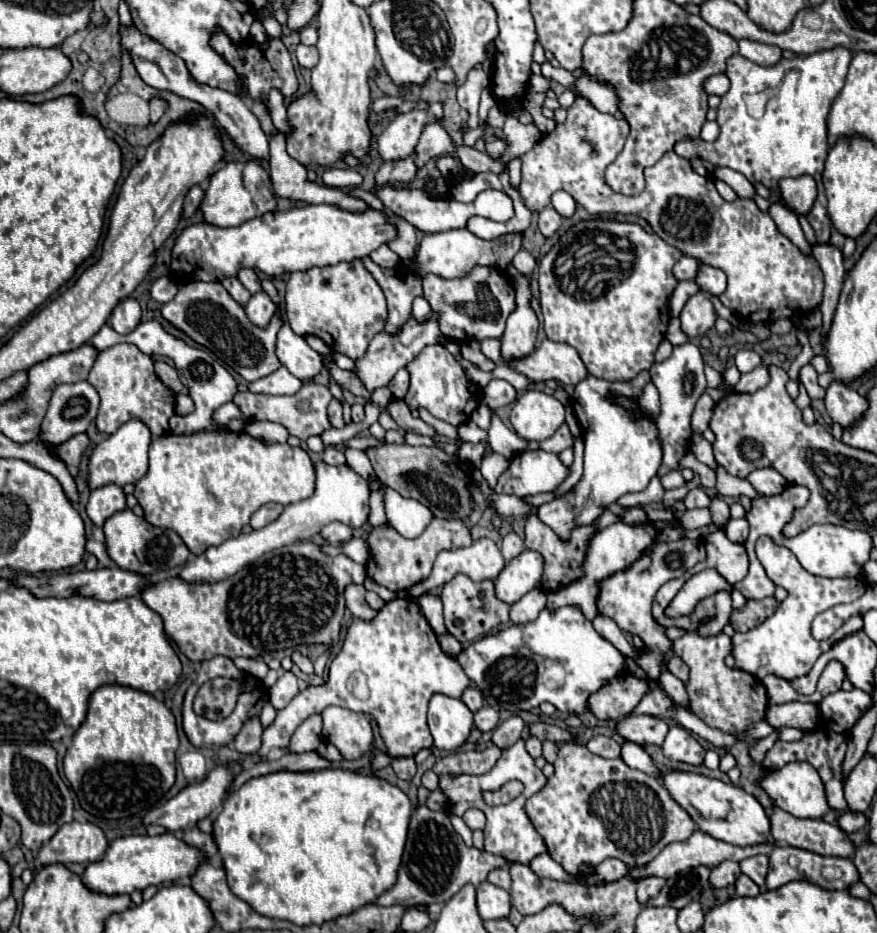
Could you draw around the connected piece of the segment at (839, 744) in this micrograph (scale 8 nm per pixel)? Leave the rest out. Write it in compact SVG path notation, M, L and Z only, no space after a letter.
M815 730L815 732L803 736L797 742L777 740L775 746L765 754L763 766L767 770L779 770L779 768L783 768L789 762L797 762L797 760L809 762L819 772L819 776L821 776L821 780L825 784L829 806L835 808L835 810L839 810L839 812L845 812L847 810L847 802L845 802L845 796L843 796L843 768L841 768L845 752L847 752L847 736L837 734L833 730Z

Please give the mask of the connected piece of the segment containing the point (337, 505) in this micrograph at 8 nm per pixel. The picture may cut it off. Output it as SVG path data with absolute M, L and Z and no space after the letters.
M319 460L315 464L315 472L317 472L317 482L315 482L315 494L311 498L285 506L283 514L279 516L279 522L271 522L271 526L265 526L263 530L253 530L251 534L241 534L239 538L229 538L221 546L207 548L201 556L193 556L187 562L187 566L183 566L179 576L185 582L219 582L223 578L229 578L237 570L241 570L247 562L263 556L265 552L277 550L281 546L287 546L299 540L309 540L329 522L337 520L351 528L361 528L369 516L369 494L371 494L369 482L361 478L347 464L329 466L323 460Z

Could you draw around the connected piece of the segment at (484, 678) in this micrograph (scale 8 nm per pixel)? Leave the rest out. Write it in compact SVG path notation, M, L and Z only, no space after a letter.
M565 606L559 610L541 610L541 614L527 624L509 626L497 634L485 636L471 646L467 646L459 656L457 662L463 666L465 674L477 684L485 702L495 710L533 710L541 702L551 702L559 712L569 714L583 714L587 712L587 698L603 682L615 678L625 670L625 656L603 636L599 636L593 624L581 614L579 608Z

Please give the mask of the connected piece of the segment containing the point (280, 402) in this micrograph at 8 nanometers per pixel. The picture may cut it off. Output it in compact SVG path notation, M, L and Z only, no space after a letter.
M305 382L305 386L293 396L269 396L269 394L253 394L253 392L237 392L233 402L239 406L245 418L251 420L269 420L285 426L289 434L307 440L313 434L321 434L323 430L331 428L327 420L327 404L331 402L331 392L325 386L315 382Z

